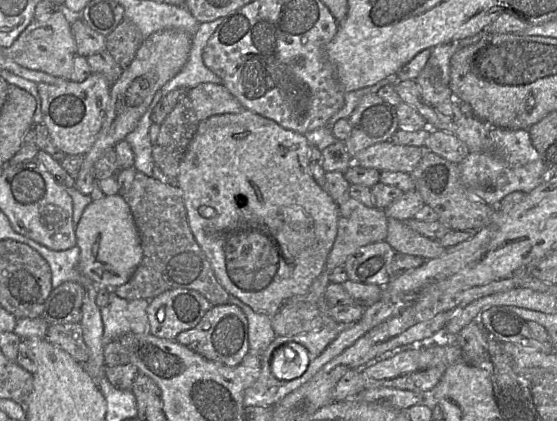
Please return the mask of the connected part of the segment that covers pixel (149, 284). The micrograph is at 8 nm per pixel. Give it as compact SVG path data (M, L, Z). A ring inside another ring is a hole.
M137 171L130 190L122 196L131 209L141 237L143 258L129 281L114 289L116 295L127 301L152 300L171 289L189 289L202 294L213 306L227 304L230 294L218 282L208 259L191 232L183 192L176 183L162 183L152 176L146 176L144 173Z

